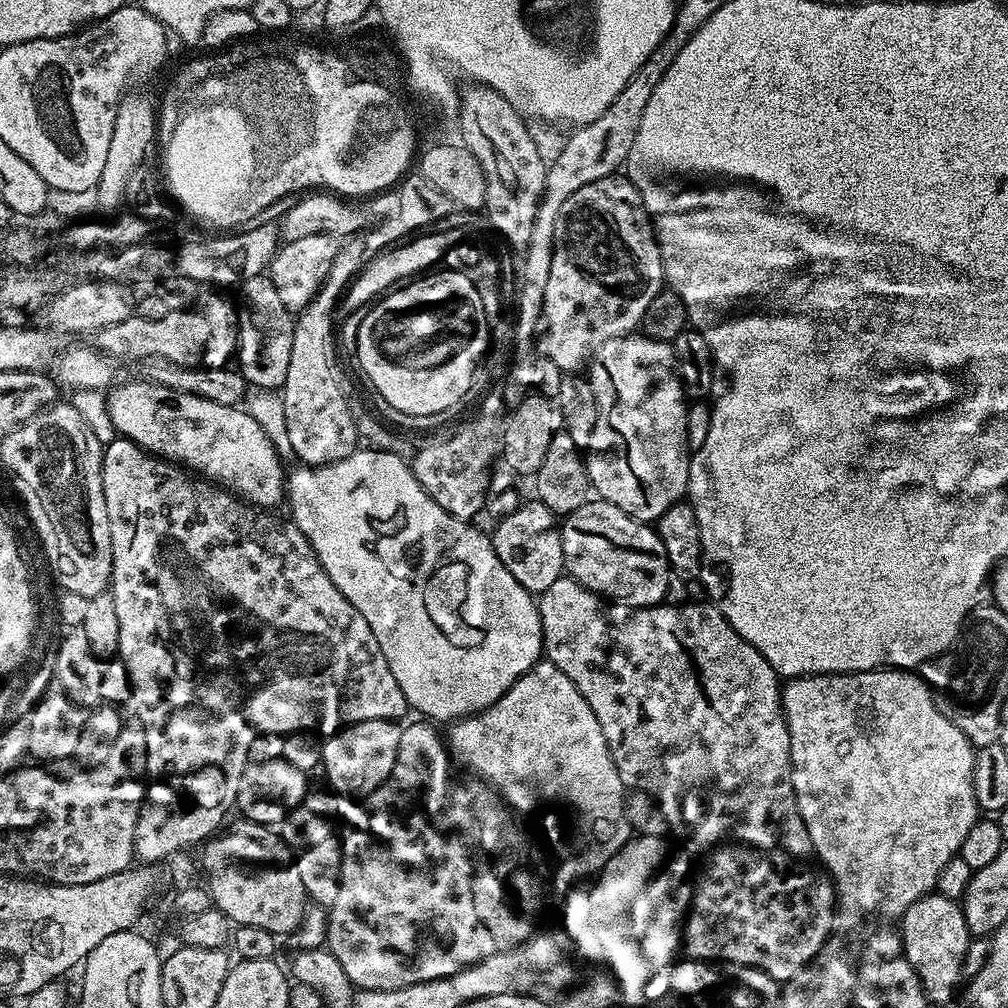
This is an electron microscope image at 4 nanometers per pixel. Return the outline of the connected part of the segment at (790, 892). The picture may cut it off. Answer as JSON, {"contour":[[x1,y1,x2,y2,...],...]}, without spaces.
{"contour":[[724,842,713,847,707,856,708,861,700,868,696,888,694,884,690,892,686,919,682,924,683,951,688,951,685,953,694,960,760,968,777,982,794,978,794,974,805,968,833,935,836,885,819,867,811,868,808,862,801,862,783,850,765,850,753,848,750,844]]}

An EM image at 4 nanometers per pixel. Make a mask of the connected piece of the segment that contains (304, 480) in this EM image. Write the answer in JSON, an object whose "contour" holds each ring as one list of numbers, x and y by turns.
{"contour":[[365,451,351,452,346,458,334,460,330,464,296,466,293,472,291,469,286,476,286,505,288,504,289,510,292,511,291,523,295,524,298,530,302,530,302,534,310,542,330,582,334,582,334,586,342,590,350,606,354,606,358,614,366,618,370,630,374,630,374,639,377,640,382,655,386,658,386,666,390,666,390,674,394,674,394,678,398,681,409,709,413,713,421,712,424,715,421,717,432,722,437,722,436,720,455,722,463,720,465,716,474,716,494,702,498,702,498,698,502,698,502,694,506,694,506,690,510,690,510,686,514,686,514,682,518,682,518,678,522,678,522,674,529,672,541,659,544,639,537,597,527,592,518,582,518,578,514,578,514,574,510,574,506,566,502,566,502,558,498,558,491,535,487,531,479,532,475,528,477,526,475,523,446,514,446,510,442,510,442,506,438,506,438,502,434,502,434,498,430,498,426,490,422,490,407,459,388,452]]}

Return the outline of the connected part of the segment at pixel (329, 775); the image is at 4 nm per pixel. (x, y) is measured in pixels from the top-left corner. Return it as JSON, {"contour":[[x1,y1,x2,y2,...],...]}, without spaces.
{"contour":[[367,720,350,724,327,737,320,745,320,762,322,773,328,779,327,787,341,797,363,798,369,796,386,778,390,778,390,770,394,770,394,758,398,758,398,738,401,725,395,720]]}

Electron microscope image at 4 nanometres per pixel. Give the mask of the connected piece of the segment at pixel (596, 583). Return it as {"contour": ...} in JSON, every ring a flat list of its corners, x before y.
{"contour":[[592,498,563,519,560,537,565,571,580,585,586,586,610,602,629,605,631,608,659,607,665,601,671,568,666,558,665,546,649,523,630,518,613,503]]}

